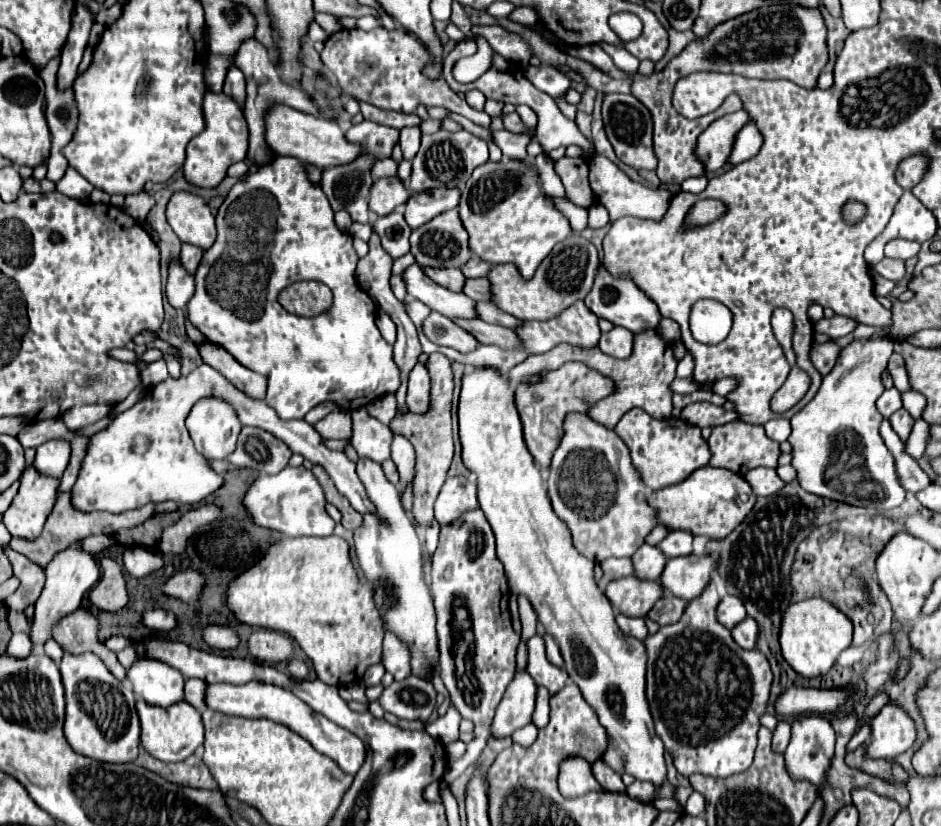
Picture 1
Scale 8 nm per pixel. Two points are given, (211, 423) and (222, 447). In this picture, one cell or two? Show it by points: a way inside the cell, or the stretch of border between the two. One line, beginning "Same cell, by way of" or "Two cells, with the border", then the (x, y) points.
Same cell, by way of (212, 437)

